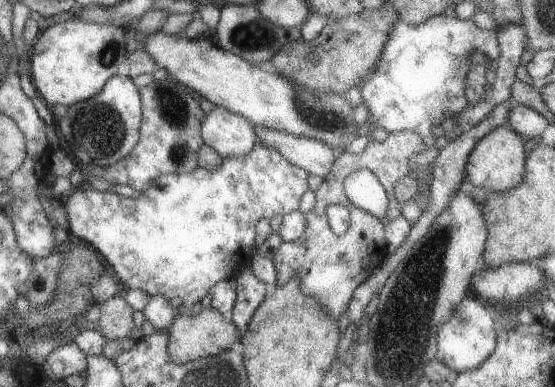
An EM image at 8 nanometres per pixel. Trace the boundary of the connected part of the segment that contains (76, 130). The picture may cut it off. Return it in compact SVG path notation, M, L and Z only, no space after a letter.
M116 74L97 95L69 106L66 116L57 119L56 132L66 154L79 166L92 163L105 168L130 154L139 141L142 121L139 88L130 76Z

